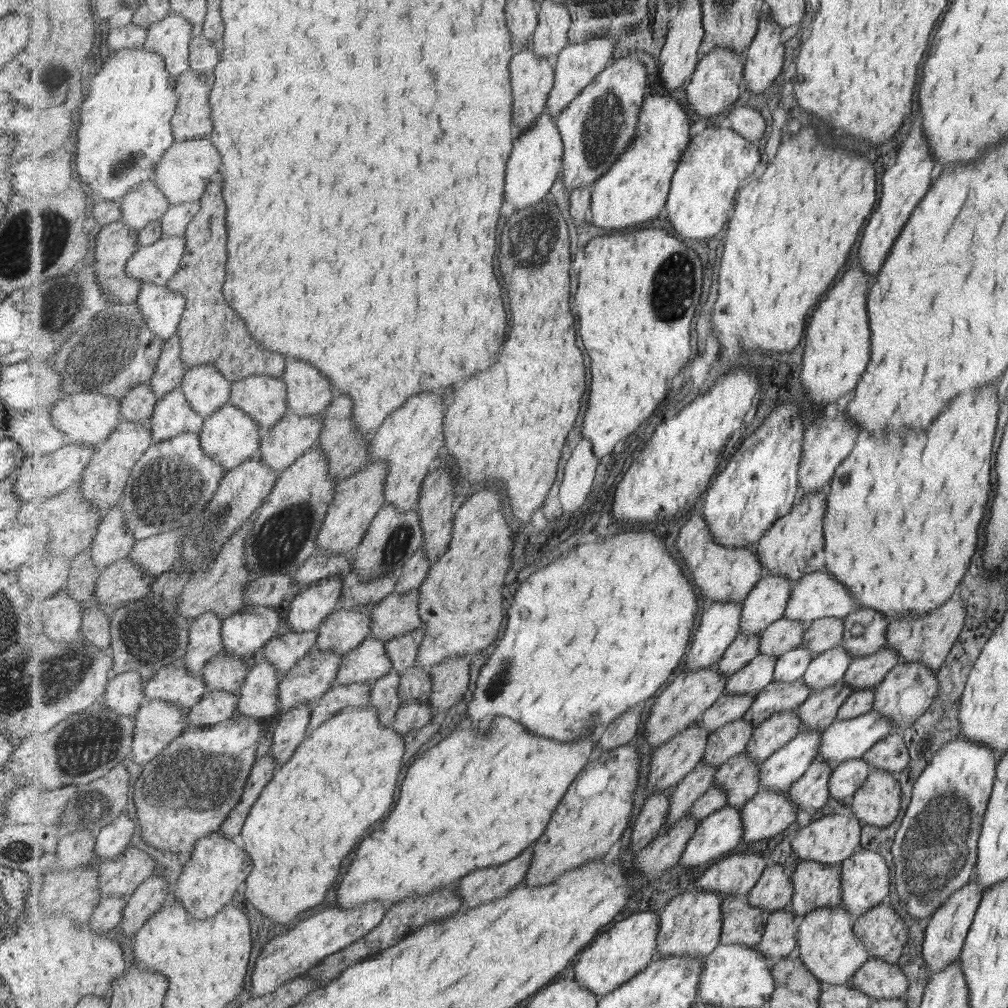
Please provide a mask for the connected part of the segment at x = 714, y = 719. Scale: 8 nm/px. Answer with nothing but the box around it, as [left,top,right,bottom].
[697,693,756,733]

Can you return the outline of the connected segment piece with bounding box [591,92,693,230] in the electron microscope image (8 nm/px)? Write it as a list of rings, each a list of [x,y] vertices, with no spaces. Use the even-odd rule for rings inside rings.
[[[647,94],[645,104],[642,106],[638,127],[634,139],[630,146],[618,159],[618,162],[610,168],[599,180],[593,184],[592,191],[592,215],[591,222],[601,228],[611,228],[611,230],[621,230],[626,226],[638,226],[645,224],[661,214],[661,210],[666,208],[672,189],[672,180],[678,171],[679,163],[682,162],[684,152],[690,146],[691,126],[693,120],[689,116],[689,108],[681,100],[673,96],[659,94]]]

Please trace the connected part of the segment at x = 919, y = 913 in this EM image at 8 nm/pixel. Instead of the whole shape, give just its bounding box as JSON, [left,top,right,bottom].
[891,734,996,929]

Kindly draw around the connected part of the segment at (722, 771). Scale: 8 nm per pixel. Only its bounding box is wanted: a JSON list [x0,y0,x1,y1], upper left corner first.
[713,751,760,809]

